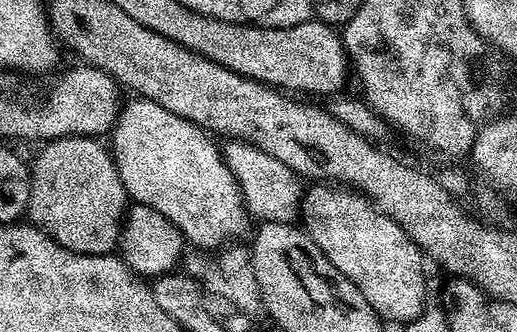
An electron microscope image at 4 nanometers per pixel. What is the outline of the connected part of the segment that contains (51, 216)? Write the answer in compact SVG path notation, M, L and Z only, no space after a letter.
M64 136L50 139L31 166L31 195L26 217L30 225L38 226L57 244L78 254L110 254L119 245L119 231L123 228L129 199L121 184L111 151L95 136Z

